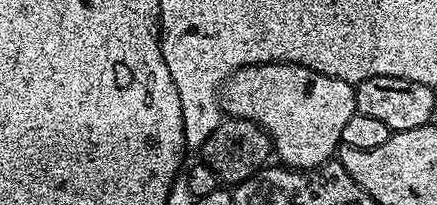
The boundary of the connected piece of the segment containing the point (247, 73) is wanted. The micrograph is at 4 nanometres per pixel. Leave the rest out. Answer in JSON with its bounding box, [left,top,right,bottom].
[219,61,357,169]

